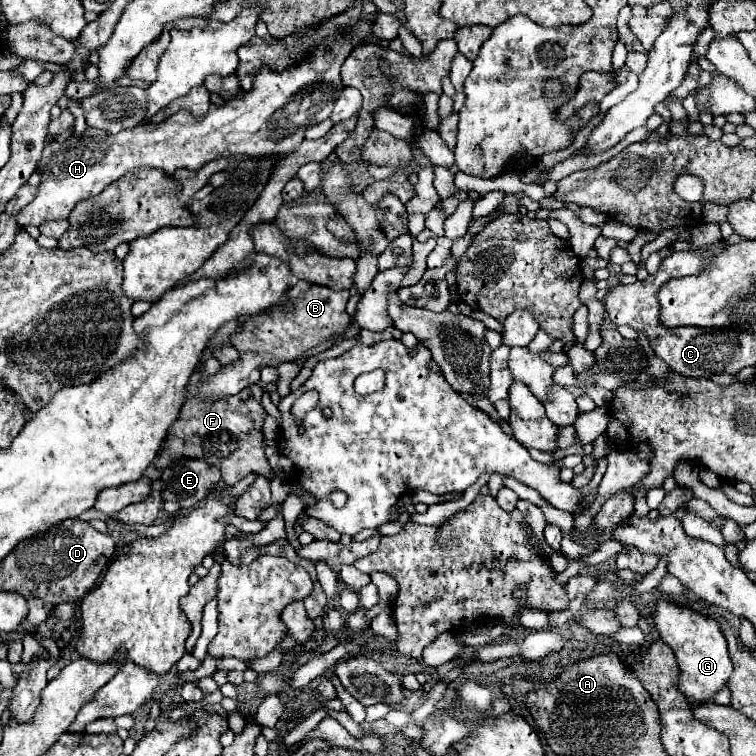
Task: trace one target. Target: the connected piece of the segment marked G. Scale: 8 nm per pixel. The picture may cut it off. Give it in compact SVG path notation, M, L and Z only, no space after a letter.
M658 598L654 608L654 628L676 654L680 668L676 686L678 690L682 690L682 694L688 696L692 704L708 702L720 688L724 688L728 676L732 674L732 662L728 658L726 638L722 636L718 624L712 618L694 612L692 608L678 606L668 598Z

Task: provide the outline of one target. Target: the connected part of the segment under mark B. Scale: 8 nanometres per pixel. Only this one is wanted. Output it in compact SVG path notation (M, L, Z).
M300 280L290 288L288 296L294 302L292 312L284 312L276 308L274 312L266 312L262 316L248 316L242 324L242 330L230 334L230 344L238 350L240 358L234 364L226 366L228 376L222 376L222 368L220 368L220 372L208 378L206 382L192 382L188 390L188 398L196 394L206 394L208 398L236 394L248 384L256 384L260 380L260 370L264 366L276 368L282 362L294 362L316 344L332 336L344 334L344 330L350 324L350 316L346 314L346 302L350 298L348 290L334 292L326 286L316 286Z

